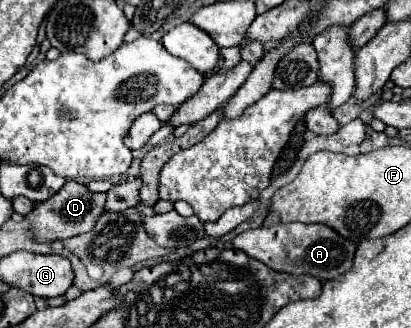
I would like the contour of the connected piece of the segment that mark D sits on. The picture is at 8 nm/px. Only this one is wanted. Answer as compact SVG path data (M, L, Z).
M67 181L61 191L57 191L51 199L35 205L35 209L27 215L33 221L33 233L39 241L57 241L87 233L95 227L99 215L105 211L105 193L91 193L85 183Z

